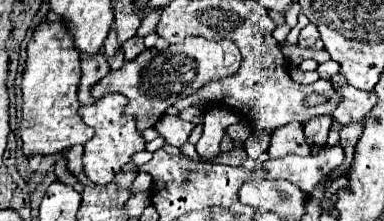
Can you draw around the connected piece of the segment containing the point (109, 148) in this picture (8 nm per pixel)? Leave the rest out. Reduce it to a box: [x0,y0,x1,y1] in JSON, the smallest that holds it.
[79,93,145,185]

